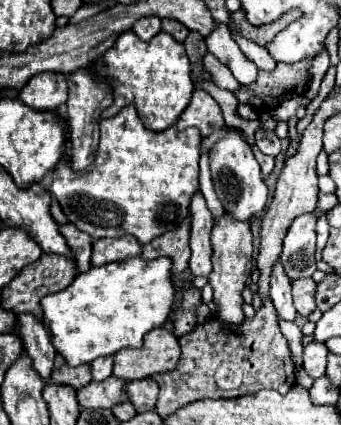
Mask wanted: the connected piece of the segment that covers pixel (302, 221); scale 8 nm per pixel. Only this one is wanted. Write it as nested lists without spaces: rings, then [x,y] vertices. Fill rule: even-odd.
[[[304,213],[296,217],[284,237],[282,265],[290,279],[312,277],[316,271],[316,217]]]

